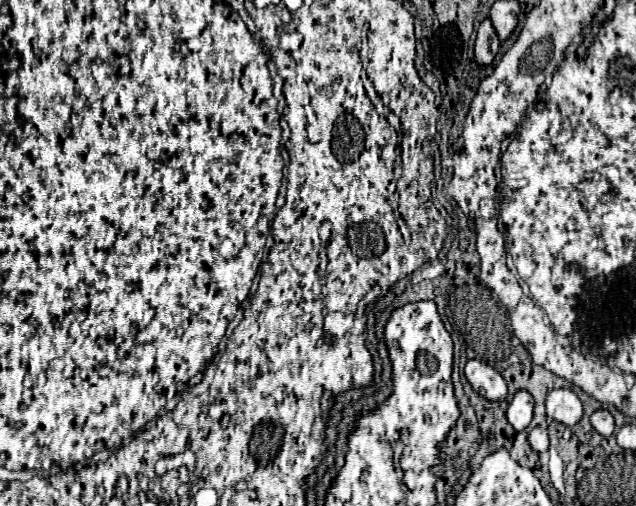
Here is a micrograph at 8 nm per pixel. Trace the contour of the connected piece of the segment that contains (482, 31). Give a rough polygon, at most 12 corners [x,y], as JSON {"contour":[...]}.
{"contour":[[486,18],[478,28],[474,58],[480,66],[492,64],[500,40]]}

